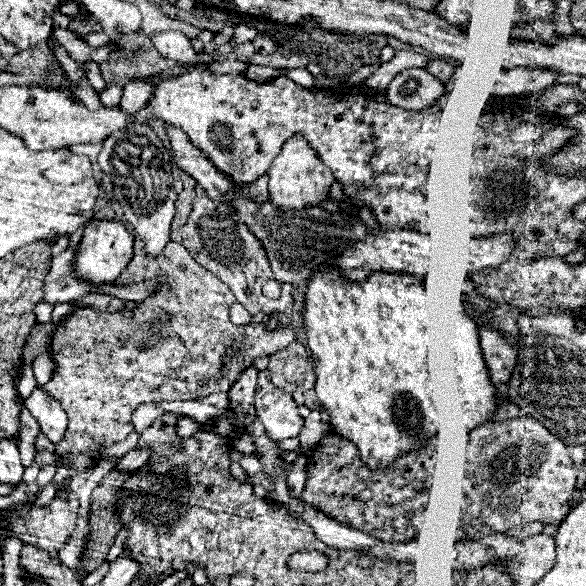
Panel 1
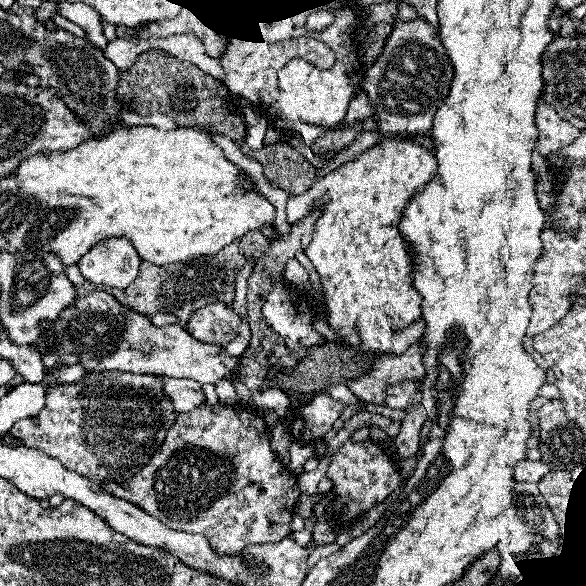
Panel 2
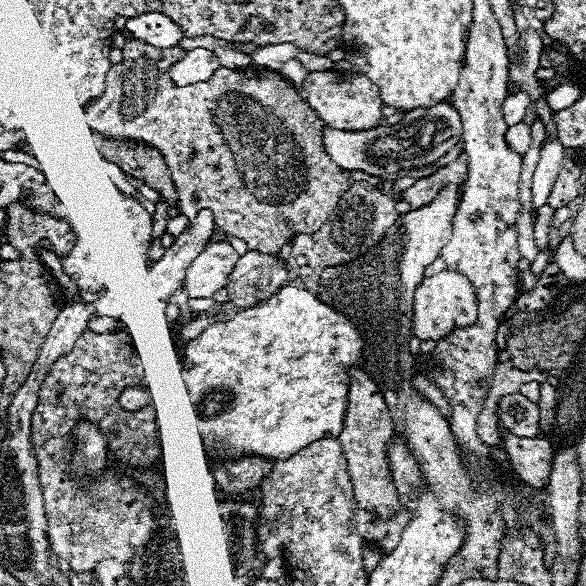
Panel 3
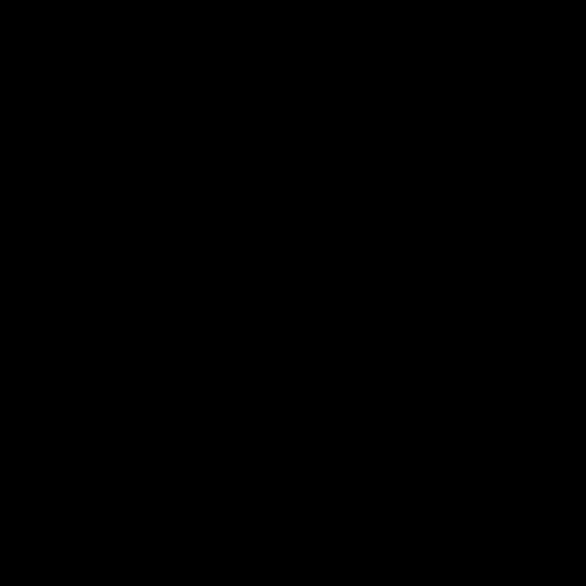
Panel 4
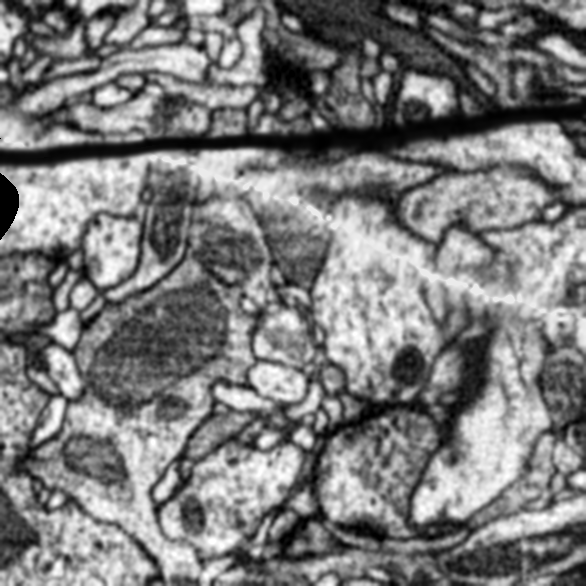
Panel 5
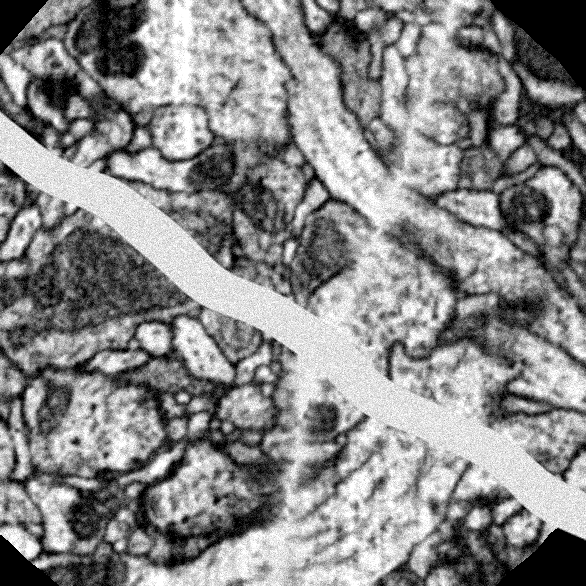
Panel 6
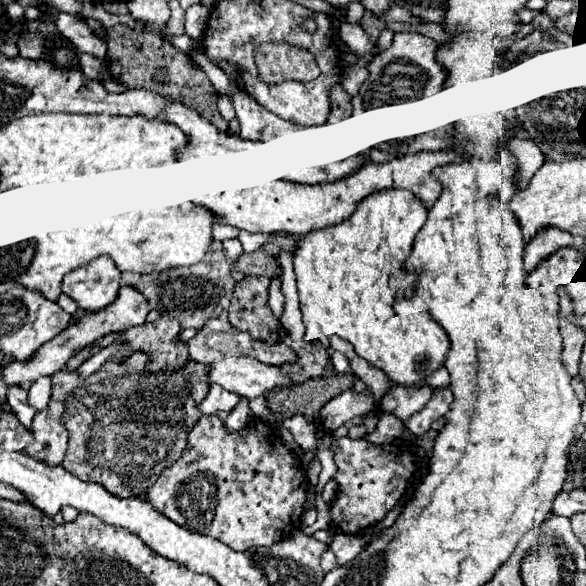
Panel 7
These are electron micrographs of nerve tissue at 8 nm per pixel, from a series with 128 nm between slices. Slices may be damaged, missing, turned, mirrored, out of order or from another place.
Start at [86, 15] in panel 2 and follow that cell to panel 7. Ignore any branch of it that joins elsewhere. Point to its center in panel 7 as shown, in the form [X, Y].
[73, 27]

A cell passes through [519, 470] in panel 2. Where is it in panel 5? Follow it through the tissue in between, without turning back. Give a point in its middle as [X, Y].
[585, 480]

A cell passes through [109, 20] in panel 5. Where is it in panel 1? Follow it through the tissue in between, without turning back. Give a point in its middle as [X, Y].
[110, 98]

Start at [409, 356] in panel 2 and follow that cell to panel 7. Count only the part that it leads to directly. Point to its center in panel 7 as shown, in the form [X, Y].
[404, 402]

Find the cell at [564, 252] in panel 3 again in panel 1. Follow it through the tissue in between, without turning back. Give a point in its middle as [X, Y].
[173, 46]

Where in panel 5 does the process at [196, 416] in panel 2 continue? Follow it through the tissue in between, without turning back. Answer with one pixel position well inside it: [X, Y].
[231, 489]

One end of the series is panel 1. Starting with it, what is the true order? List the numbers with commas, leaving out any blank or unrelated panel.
1, 3, 5, 6, 7, 2

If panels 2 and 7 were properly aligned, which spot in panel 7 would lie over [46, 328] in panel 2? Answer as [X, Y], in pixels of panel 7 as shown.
[30, 347]

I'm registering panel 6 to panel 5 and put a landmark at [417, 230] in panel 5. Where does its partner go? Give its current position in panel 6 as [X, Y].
[430, 334]

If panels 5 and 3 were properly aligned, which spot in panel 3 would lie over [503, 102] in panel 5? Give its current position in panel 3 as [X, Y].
[535, 495]

